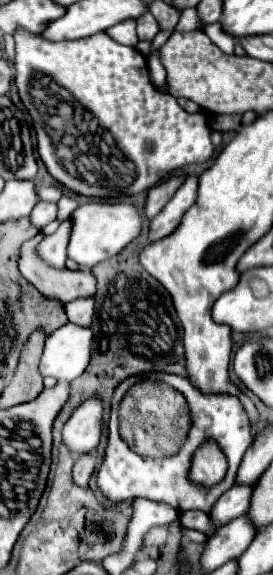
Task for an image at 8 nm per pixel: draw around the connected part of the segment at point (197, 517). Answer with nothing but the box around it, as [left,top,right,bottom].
[180,510,217,537]

